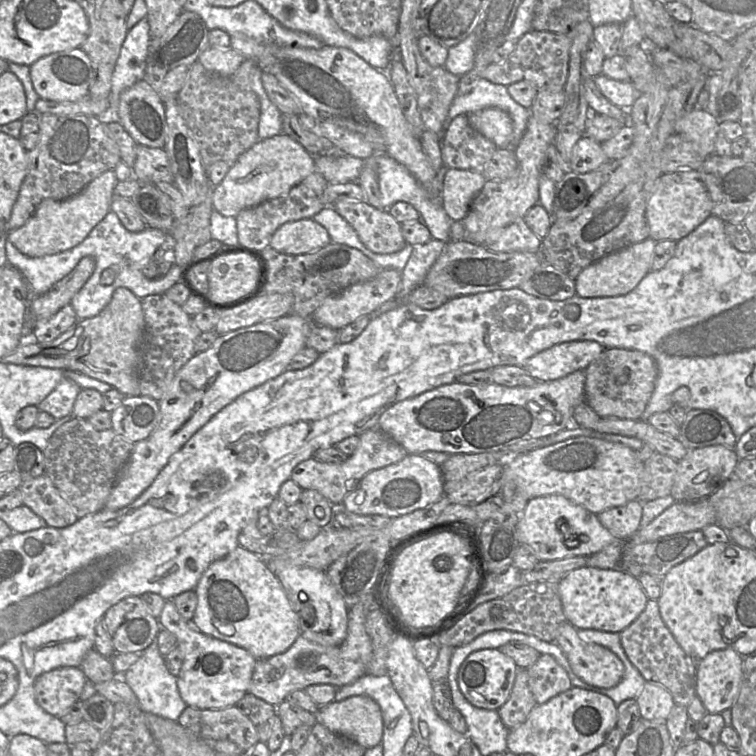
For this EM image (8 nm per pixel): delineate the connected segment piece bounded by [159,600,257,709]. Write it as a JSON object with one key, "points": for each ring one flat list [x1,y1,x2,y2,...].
{"points":[[166,600,159,617,161,629,167,629,177,638,177,647,183,654,183,665,177,676,179,694,187,706,198,709,225,709,235,706,249,691,257,659,247,650,232,643,206,635,185,620,177,611,173,600]]}

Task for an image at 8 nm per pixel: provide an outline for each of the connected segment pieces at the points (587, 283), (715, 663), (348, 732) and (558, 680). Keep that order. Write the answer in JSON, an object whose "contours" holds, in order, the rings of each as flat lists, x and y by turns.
{"contours":[[[652,238,609,254,584,268,575,280,576,294,584,298,616,297,631,292,651,271,657,241]],[[726,648,698,661,695,692,707,713,731,709,742,681,743,660,735,650]],[[367,695,351,696,320,706,318,722,330,731,348,737,366,749,380,744,383,717,379,704]],[[541,654,537,661,527,668,529,687,537,705,572,687,565,669,549,654]]]}

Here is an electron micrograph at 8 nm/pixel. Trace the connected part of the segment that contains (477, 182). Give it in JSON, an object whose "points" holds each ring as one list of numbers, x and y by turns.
{"points":[[455,168,446,170,439,201,453,221,464,219,473,198,486,181,483,174,476,171]]}

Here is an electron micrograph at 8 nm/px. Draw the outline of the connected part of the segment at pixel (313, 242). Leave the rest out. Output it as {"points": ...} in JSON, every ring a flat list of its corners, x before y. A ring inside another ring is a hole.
{"points":[[313,218,290,221,273,234,269,246,289,255,314,252,331,243,328,231]]}

